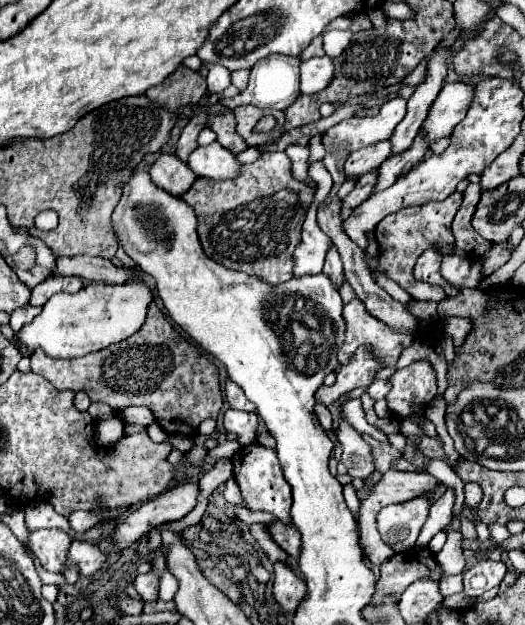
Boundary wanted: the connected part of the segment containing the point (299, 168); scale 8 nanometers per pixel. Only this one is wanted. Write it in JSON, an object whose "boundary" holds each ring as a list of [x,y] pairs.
{"boundary":[[[288,145],[286,155],[292,161],[292,175],[296,175],[294,179],[300,179],[300,181],[316,187],[316,181],[312,181],[312,177],[308,175],[308,147]]]}

